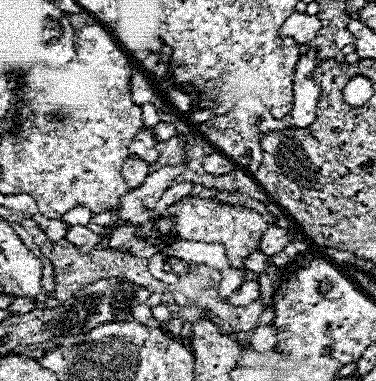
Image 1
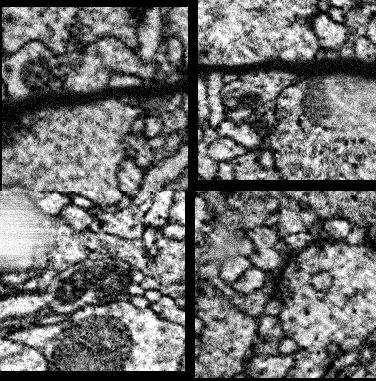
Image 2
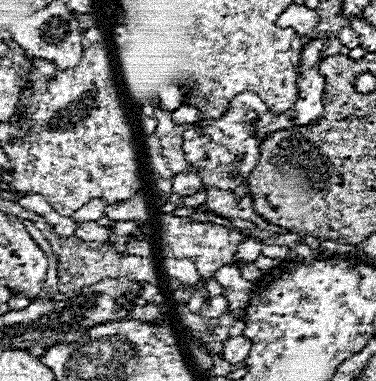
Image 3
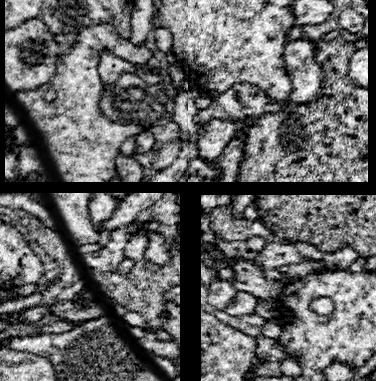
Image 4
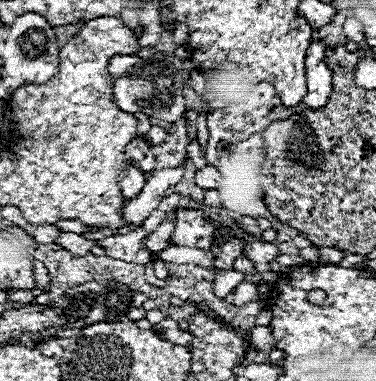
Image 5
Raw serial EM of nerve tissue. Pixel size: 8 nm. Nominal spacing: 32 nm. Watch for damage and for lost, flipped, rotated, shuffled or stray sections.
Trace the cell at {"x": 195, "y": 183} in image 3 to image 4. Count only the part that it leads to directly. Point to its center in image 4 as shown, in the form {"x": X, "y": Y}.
{"x": 210, "y": 200}

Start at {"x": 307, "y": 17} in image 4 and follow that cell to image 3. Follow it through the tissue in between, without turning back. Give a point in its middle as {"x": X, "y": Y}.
{"x": 303, "y": 19}

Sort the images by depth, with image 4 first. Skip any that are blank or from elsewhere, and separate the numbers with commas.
4, 2, 5, 1, 3

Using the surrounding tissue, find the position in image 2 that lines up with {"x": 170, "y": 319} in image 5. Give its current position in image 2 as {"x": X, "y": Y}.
{"x": 168, "y": 298}

